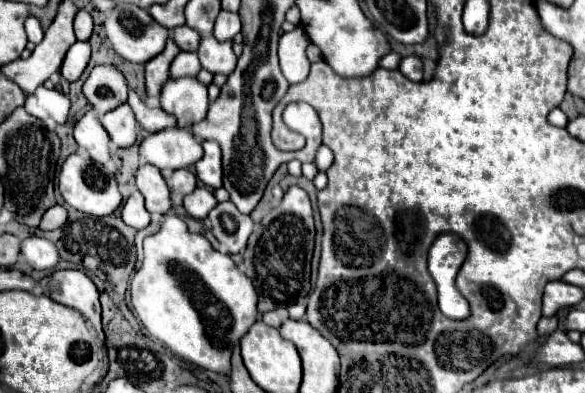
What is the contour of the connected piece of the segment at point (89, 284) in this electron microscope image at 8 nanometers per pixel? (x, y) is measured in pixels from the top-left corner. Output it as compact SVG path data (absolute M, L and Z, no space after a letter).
M57 271L41 281L47 297L79 311L95 327L101 323L101 303L95 283L83 271Z

